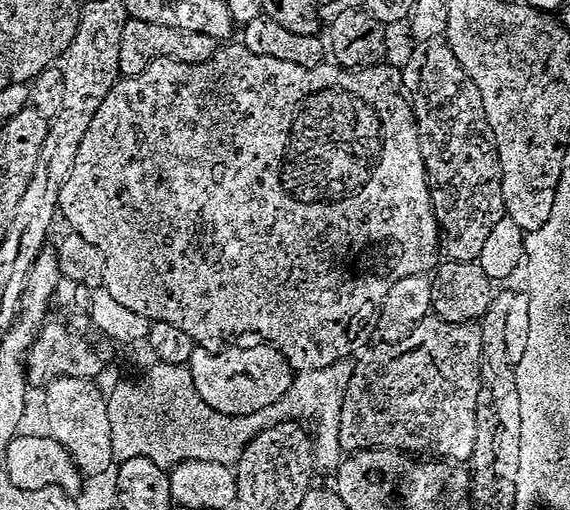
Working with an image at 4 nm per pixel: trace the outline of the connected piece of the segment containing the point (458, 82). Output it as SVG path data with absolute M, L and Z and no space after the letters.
M431 38L412 46L401 72L399 68L399 84L413 107L431 206L443 233L443 252L445 248L450 260L476 260L491 226L505 215L495 134L491 134L479 86L471 82L449 43Z

